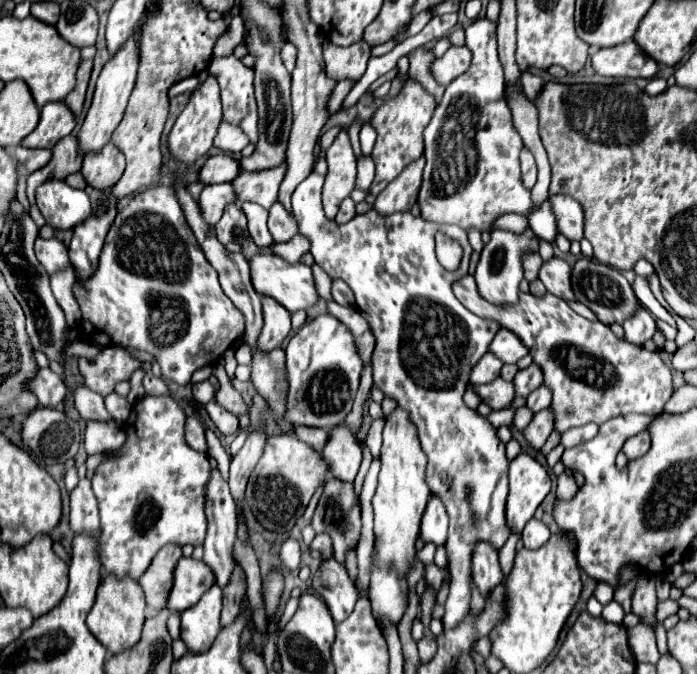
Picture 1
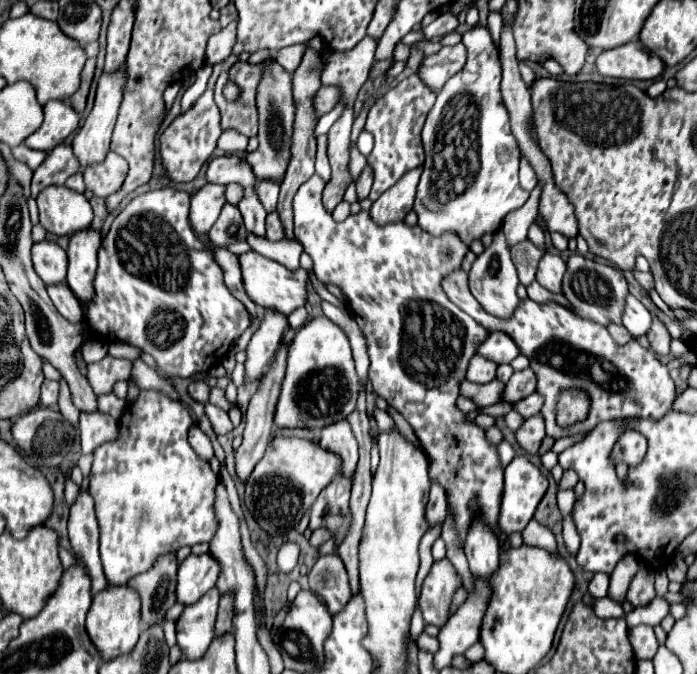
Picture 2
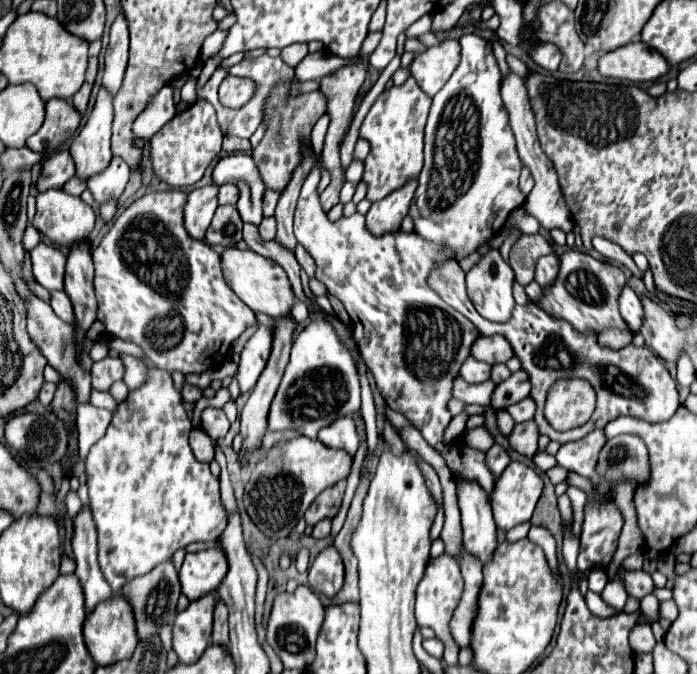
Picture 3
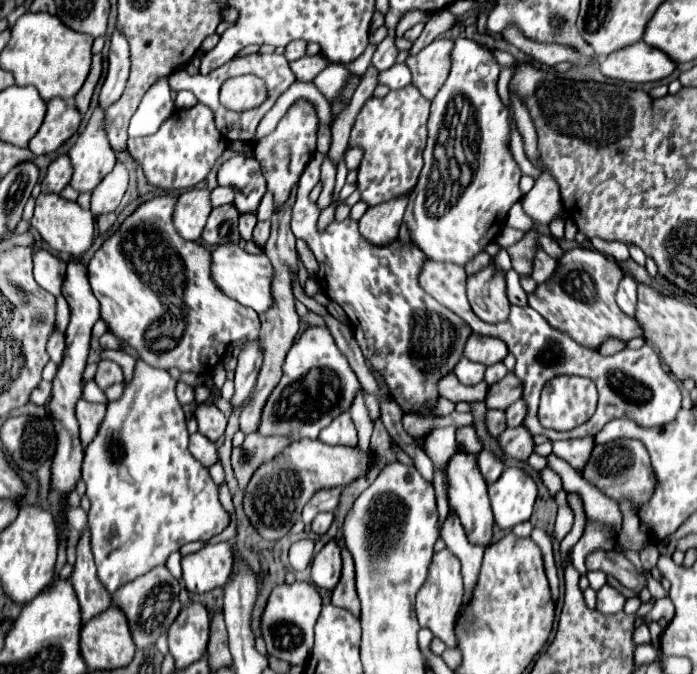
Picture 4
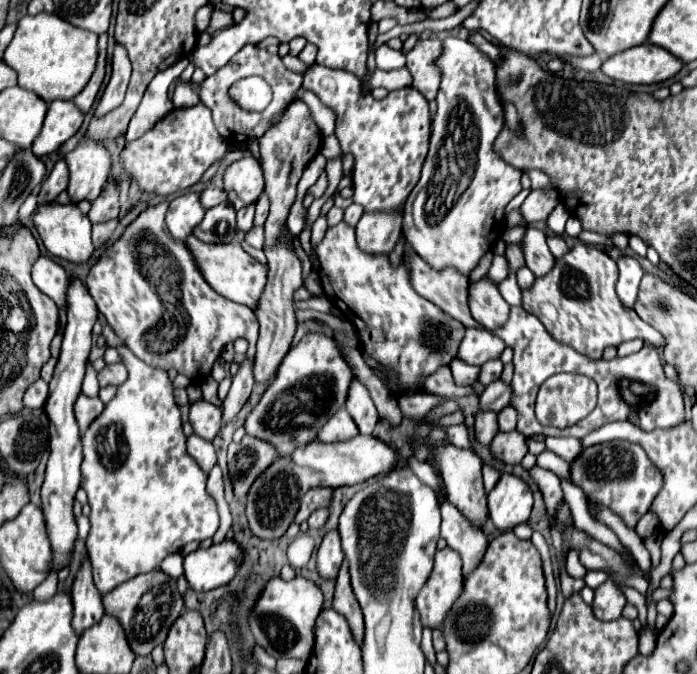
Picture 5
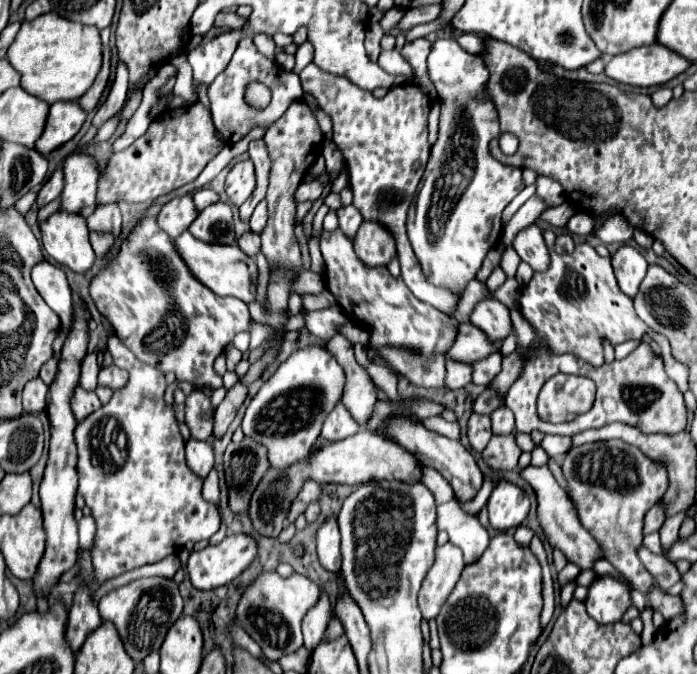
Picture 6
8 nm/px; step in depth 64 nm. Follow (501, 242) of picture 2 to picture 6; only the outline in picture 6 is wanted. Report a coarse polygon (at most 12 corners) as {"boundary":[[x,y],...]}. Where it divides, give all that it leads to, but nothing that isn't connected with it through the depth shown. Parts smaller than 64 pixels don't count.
{"boundary":[[494,298],[480,300],[470,322],[490,340],[510,334],[510,310]]}

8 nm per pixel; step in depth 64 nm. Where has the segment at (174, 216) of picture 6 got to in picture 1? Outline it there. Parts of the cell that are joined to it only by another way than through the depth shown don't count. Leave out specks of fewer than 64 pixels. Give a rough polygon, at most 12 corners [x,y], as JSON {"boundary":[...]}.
{"boundary":[[232,182],[204,186],[202,212],[210,224],[236,202]]}

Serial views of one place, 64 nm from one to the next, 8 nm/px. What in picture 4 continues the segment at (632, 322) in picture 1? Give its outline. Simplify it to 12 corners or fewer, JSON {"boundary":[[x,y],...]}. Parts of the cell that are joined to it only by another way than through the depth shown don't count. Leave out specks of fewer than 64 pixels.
{"boundary":[[630,276],[622,278],[616,302],[626,316],[636,314],[636,288]]}

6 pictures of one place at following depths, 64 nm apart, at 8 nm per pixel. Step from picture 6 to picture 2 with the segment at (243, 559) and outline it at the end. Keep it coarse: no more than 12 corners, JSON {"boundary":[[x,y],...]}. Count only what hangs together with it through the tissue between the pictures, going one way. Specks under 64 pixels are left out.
{"boundary":[[190,554],[178,568],[176,600],[194,604],[216,584],[210,554]]}

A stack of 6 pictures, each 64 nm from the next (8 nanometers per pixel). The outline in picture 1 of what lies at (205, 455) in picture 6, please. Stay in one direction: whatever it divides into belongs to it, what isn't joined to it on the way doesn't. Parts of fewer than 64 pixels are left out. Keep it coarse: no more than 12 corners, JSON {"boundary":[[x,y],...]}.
{"boundary":[[196,416],[186,418],[184,438],[190,448],[204,452],[204,424]]}

